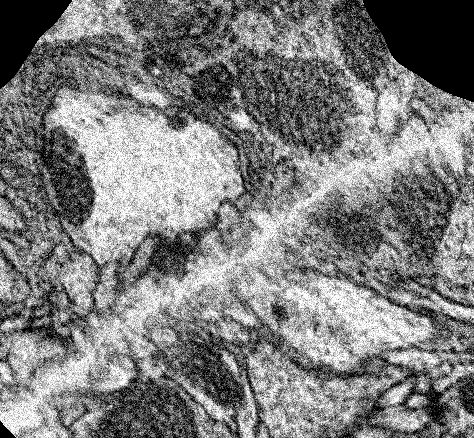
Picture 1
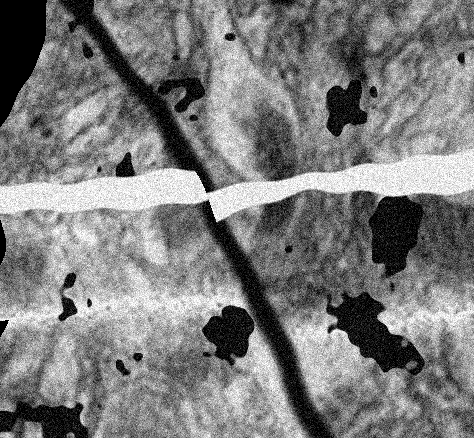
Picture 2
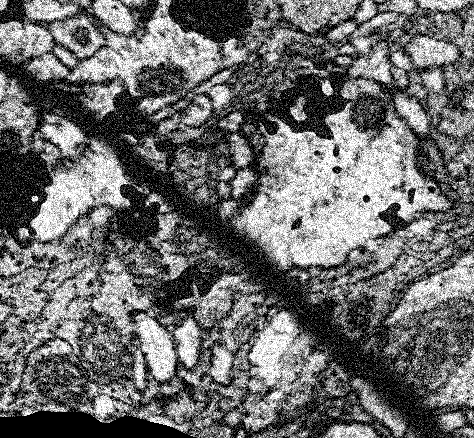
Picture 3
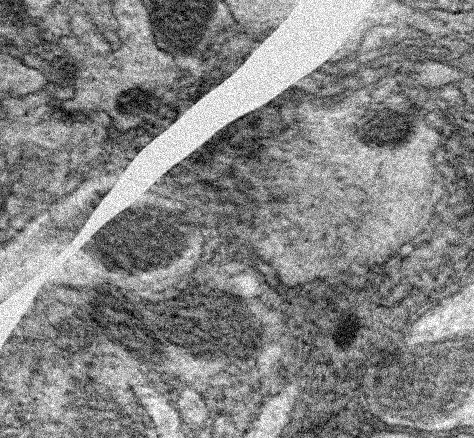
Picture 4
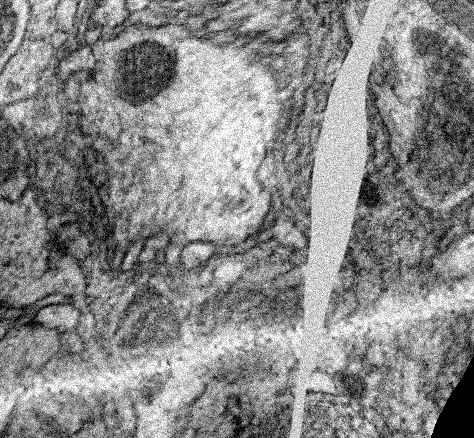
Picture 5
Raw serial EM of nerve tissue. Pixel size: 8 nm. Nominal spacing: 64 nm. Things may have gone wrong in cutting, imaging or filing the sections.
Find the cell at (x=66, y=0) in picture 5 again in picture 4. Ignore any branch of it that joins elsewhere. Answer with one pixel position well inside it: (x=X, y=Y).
(x=379, y=37)

